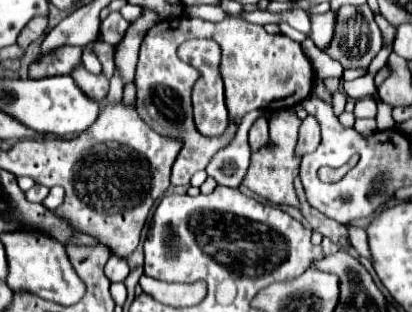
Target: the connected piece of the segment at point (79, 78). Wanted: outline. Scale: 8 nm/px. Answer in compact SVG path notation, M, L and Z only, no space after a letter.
M83 66L75 68L71 74L69 74L75 84L85 92L85 96L101 102L105 96L107 96L107 90L109 90L109 80L101 74L101 76L95 76L91 72L87 72Z

